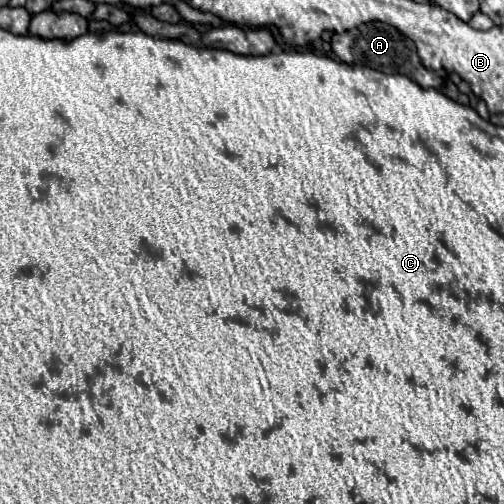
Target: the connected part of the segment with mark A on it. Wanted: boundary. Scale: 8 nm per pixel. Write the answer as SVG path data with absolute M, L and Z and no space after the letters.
M365 23L361 27L355 27L351 31L345 33L333 33L333 49L335 53L341 57L341 61L345 63L355 63L355 65L365 65L383 73L401 73L411 77L415 83L419 83L421 87L433 87L439 89L447 77L445 69L427 69L421 65L421 59L417 55L415 43L401 35L397 29L393 29L391 25L385 23Z

